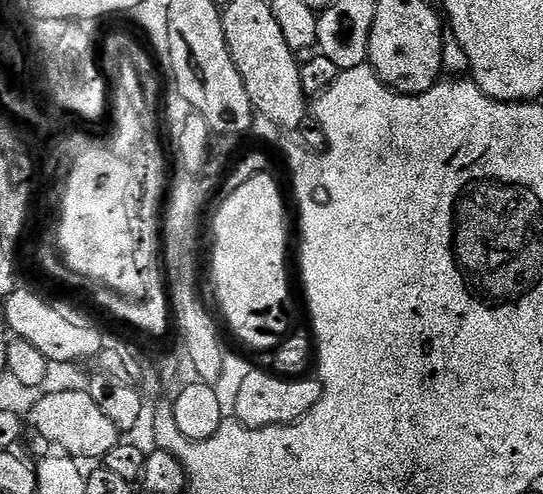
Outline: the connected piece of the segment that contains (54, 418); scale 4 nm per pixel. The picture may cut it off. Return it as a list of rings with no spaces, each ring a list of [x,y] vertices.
[[[86,390],[50,392],[47,396],[40,397],[30,412],[30,420],[28,416],[28,424],[38,431],[40,439],[55,444],[58,447],[55,449],[79,462],[101,461],[108,454],[108,450],[120,443],[120,433],[112,418],[108,418],[108,414],[104,414],[104,410],[100,410],[100,406],[92,402],[90,393]]]

